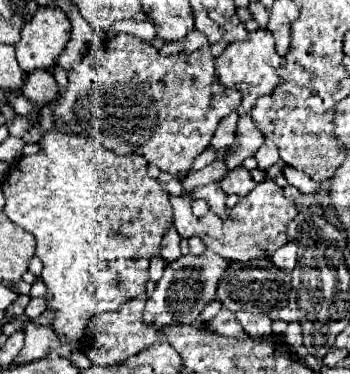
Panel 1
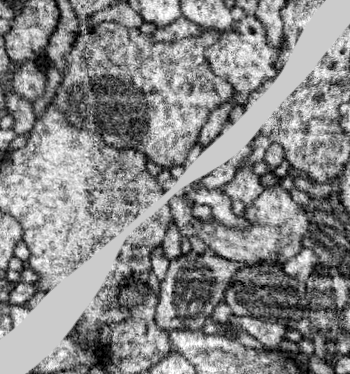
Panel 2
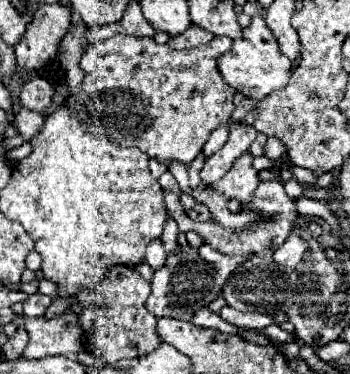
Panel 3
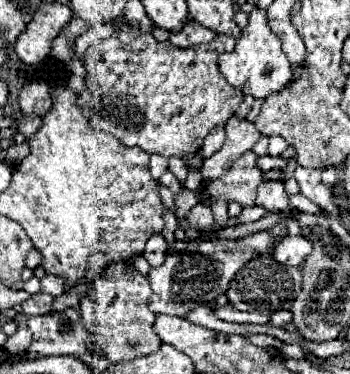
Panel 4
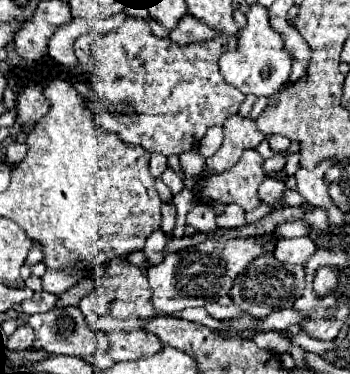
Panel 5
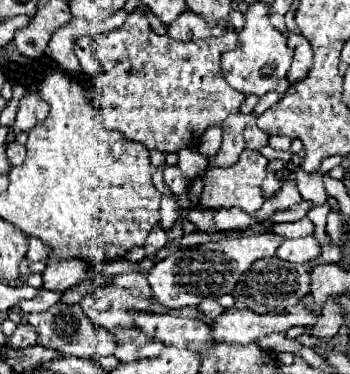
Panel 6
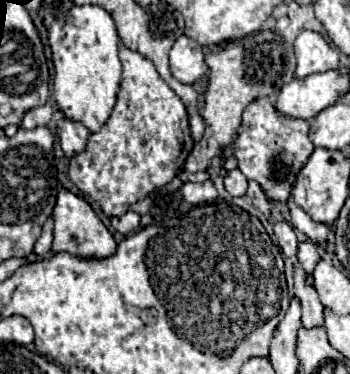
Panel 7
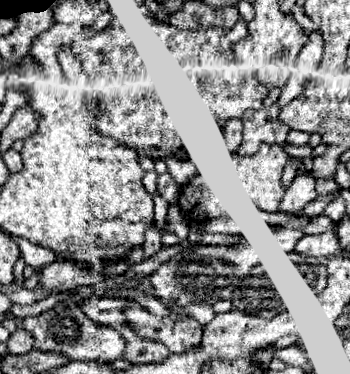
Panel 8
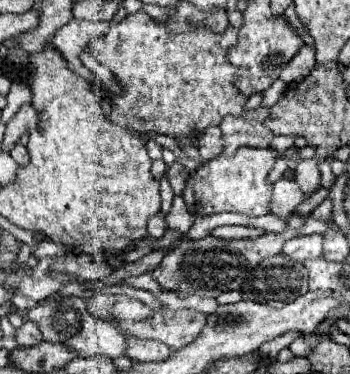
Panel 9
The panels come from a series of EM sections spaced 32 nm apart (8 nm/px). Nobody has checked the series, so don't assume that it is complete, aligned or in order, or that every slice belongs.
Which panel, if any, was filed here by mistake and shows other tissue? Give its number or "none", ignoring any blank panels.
7

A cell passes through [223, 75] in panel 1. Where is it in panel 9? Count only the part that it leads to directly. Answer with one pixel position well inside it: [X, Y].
[266, 44]

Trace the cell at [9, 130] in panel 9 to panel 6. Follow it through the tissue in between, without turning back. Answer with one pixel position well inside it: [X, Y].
[32, 111]

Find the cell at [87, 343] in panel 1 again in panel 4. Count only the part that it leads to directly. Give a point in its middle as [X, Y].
[117, 312]

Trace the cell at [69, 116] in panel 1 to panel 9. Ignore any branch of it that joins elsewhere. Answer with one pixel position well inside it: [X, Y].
[179, 84]

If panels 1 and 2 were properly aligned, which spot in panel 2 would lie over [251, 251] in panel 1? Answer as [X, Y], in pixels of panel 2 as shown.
[258, 258]

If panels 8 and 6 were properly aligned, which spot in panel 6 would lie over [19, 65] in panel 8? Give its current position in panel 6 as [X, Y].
[38, 58]

